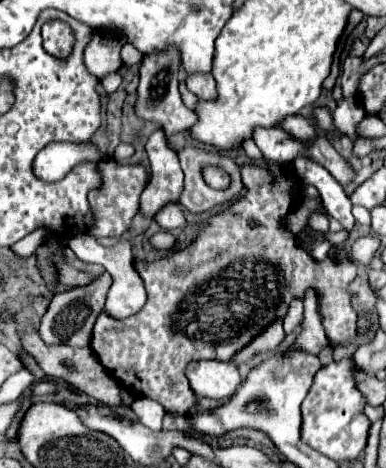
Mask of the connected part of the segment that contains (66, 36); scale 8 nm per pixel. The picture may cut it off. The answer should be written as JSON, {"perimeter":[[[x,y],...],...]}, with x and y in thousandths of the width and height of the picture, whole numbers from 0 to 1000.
{"perimeter":[[[124,43],[109,56],[109,81],[114,81],[114,107],[135,111],[150,124],[166,124],[181,115],[187,107],[187,64],[176,60],[176,51],[150,47],[150,43]]]}

